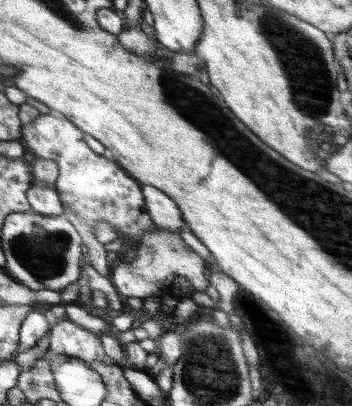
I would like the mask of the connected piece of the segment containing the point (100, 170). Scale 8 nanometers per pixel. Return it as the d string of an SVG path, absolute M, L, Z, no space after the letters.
M50 109L49 114L40 114L26 127L22 127L25 146L39 159L51 160L56 163L59 174L52 183L57 189L63 206L76 212L89 226L95 228L97 222L107 222L117 230L118 237L123 237L125 244L131 241L141 242L142 235L149 230L156 230L149 214L146 200L141 196L140 182L127 176L125 170L111 162L111 158L103 158L93 152L83 142L83 132L74 121L65 118L60 112Z

